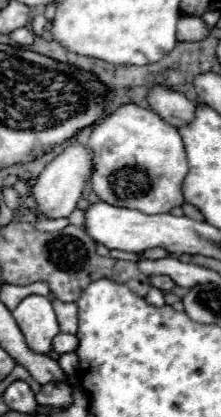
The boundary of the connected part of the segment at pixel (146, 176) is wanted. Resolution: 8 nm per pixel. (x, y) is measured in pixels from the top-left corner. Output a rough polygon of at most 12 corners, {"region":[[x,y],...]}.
{"region":[[122,104],[92,124],[92,188],[144,214],[182,206],[184,144]]}

